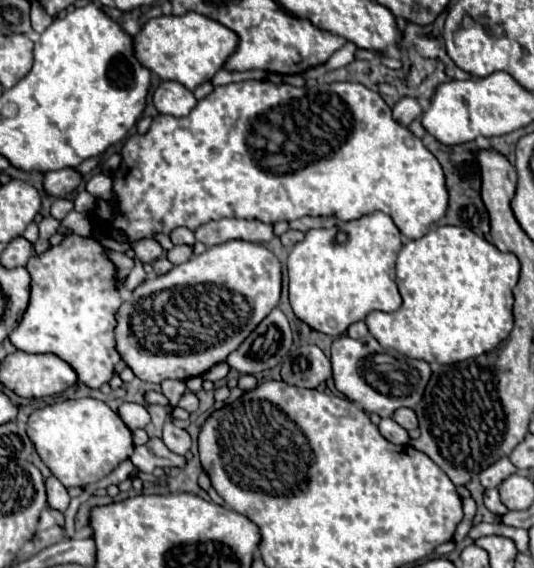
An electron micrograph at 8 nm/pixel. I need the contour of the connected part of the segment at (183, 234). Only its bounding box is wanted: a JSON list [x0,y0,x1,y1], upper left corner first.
[170,227,196,245]

